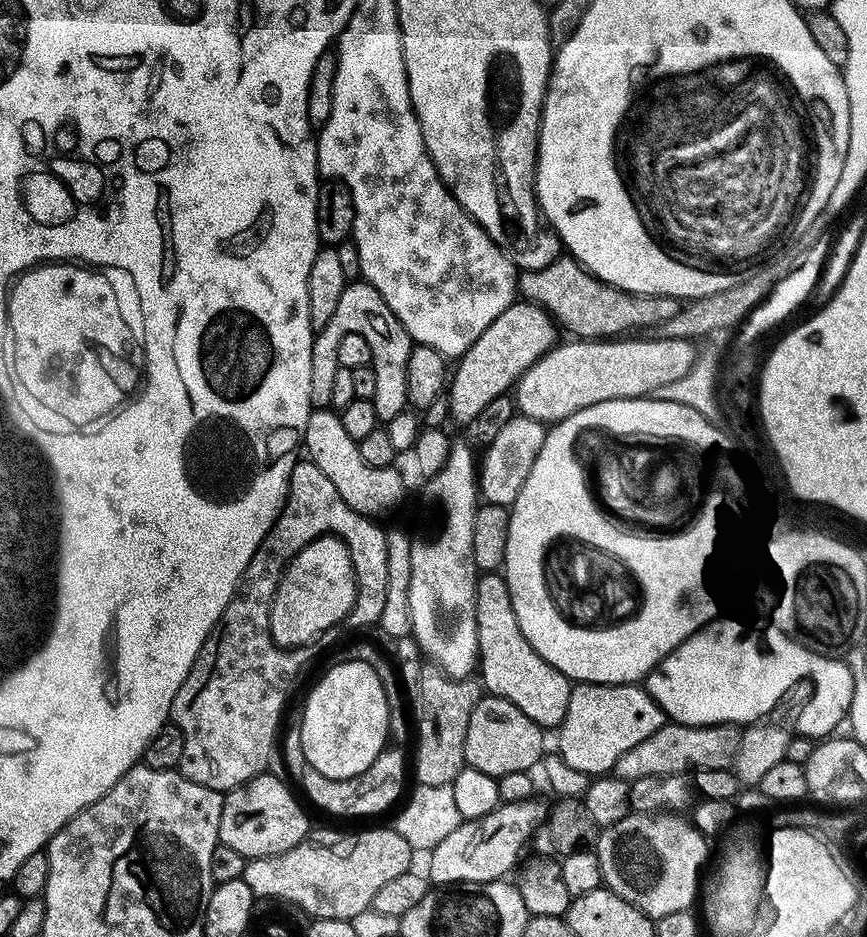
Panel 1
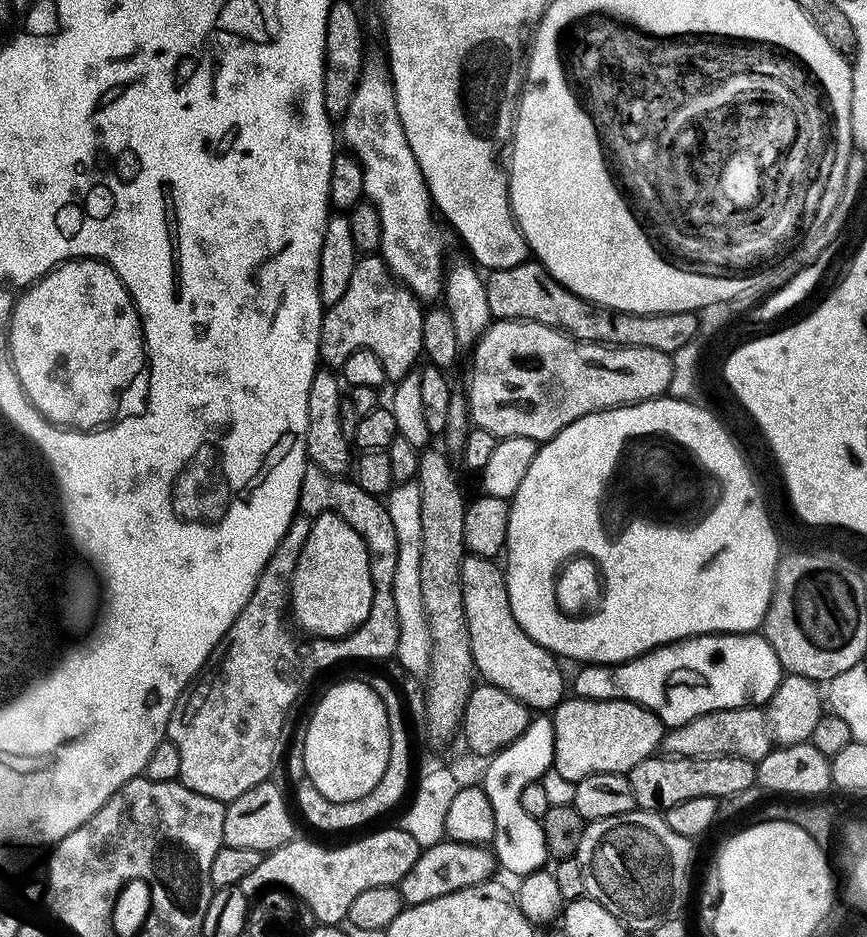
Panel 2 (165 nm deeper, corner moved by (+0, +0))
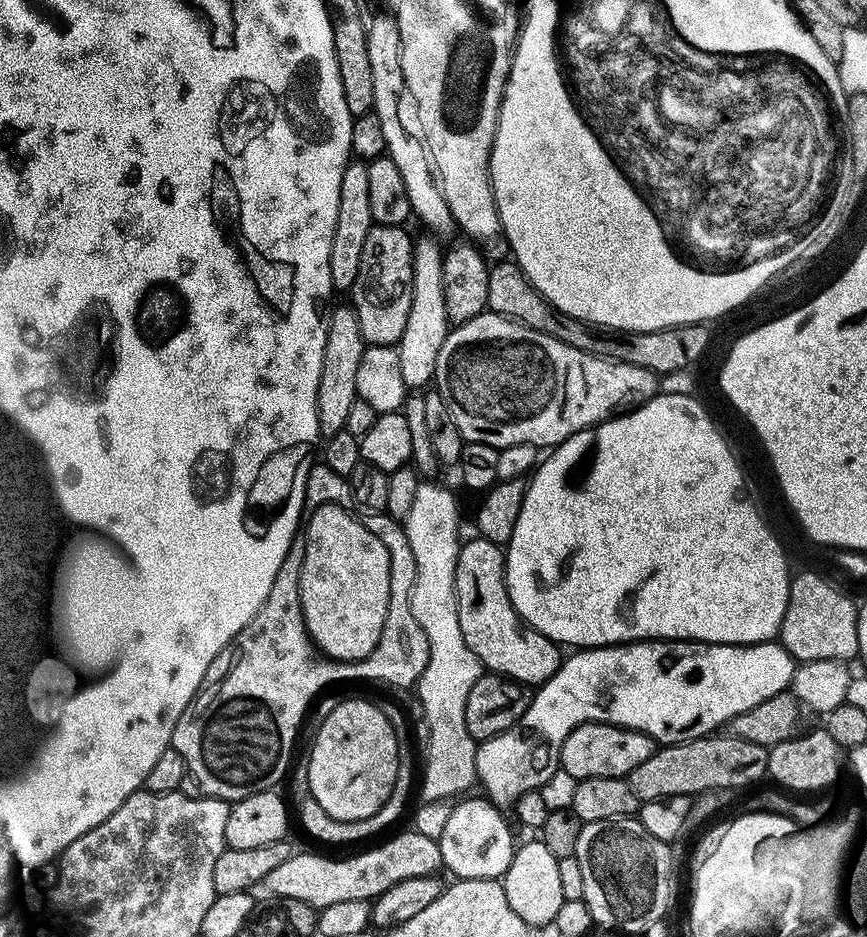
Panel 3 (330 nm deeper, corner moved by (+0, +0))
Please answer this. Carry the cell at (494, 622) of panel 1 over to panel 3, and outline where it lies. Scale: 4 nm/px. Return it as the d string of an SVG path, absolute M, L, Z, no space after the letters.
M473 538L461 543L454 570L458 626L462 626L462 638L466 638L466 646L474 650L481 665L489 673L507 676L517 684L539 686L560 669L561 649L549 636L544 636L536 628L529 628L512 607L504 581L505 555L501 545L489 540Z

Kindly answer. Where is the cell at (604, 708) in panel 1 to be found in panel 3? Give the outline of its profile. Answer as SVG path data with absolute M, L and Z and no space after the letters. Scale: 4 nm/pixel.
M580 724L569 734L566 742L562 742L558 764L578 782L599 776L627 777L634 766L642 766L642 762L646 762L646 758L650 758L657 747L656 741L646 734L619 728L617 724Z

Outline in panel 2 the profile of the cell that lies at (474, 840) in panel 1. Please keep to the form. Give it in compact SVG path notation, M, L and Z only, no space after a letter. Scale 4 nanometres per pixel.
M444 838L440 843L425 847L421 851L418 862L410 866L408 873L400 879L398 887L405 905L421 904L491 880L495 873L492 871L497 871L497 868L496 853L491 847L473 846Z

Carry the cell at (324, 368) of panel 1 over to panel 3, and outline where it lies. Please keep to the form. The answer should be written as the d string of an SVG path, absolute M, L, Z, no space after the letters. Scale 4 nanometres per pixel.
M373 224L370 234L366 234L366 246L362 246L362 263L358 265L358 278L354 278L350 303L358 314L358 326L368 344L399 345L402 334L406 330L406 318L410 318L412 283L414 282L412 265L414 236L411 236L408 230L404 226Z

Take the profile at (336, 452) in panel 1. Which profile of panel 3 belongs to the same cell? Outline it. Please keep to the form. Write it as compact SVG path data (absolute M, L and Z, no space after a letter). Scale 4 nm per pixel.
M351 303L340 304L332 313L326 316L328 333L326 334L326 350L322 358L322 374L318 382L316 409L318 410L318 426L321 437L333 436L335 432L344 431L344 423L350 411L350 406L357 400L356 375L358 362L362 362L362 354L366 341L358 326L358 314Z

